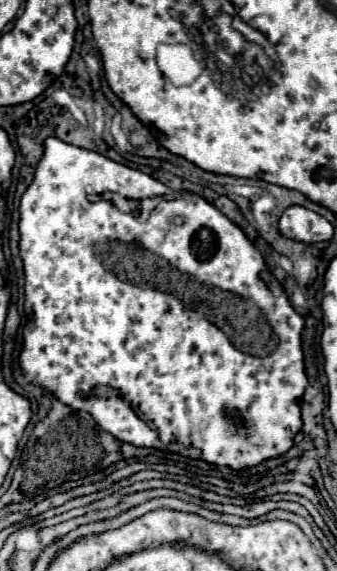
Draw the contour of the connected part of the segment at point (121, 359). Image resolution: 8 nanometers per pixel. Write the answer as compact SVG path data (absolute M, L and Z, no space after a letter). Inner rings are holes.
M48 137L44 141L44 155L38 163L34 181L26 189L26 193L22 195L22 201L20 201L20 257L24 261L25 303L28 303L25 304L25 310L32 311L31 315L28 315L32 319L23 328L20 367L22 367L24 375L28 375L36 385L48 389L56 399L64 401L66 405L72 405L72 409L92 413L96 423L104 431L112 433L118 441L132 443L136 447L154 447L154 449L162 449L162 451L174 451L174 453L180 453L184 457L202 459L202 461L208 461L208 463L214 463L214 465L226 465L226 467L232 467L232 469L254 467L254 465L262 463L264 459L272 459L272 457L286 453L292 447L294 435L302 427L300 401L302 401L304 389L308 385L308 379L306 379L306 373L304 373L302 343L300 343L300 333L302 333L302 327L305 326L305 321L292 309L288 297L276 297L270 291L270 287L260 277L260 273L266 269L264 257L248 241L244 231L238 225L234 225L226 215L222 215L222 211L216 209L212 203L208 203L206 199L198 197L198 195L178 195L170 187L162 185L160 181L152 179L150 175L146 175L138 169L116 163L116 161L112 161L112 159L100 155L100 153L74 147L74 145L64 143L56 137ZM106 191L118 193L118 195L123 195L132 200L134 202L133 213L137 209L137 200L162 197L162 201L150 213L148 221L142 223L132 213L110 211L110 201L104 201L104 199L98 197ZM104 243L108 243L108 257L116 257L116 261L104 261L102 249L98 249ZM214 321L220 321L222 333L218 331L218 327L212 329ZM100 387L114 389L114 393L108 395L108 397L102 397L102 395L98 395Z

